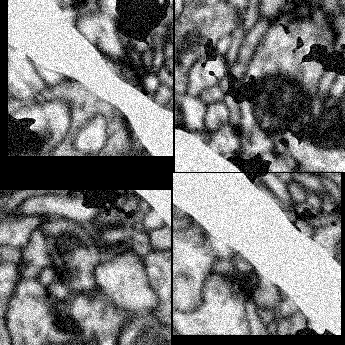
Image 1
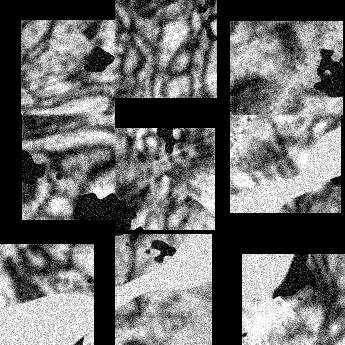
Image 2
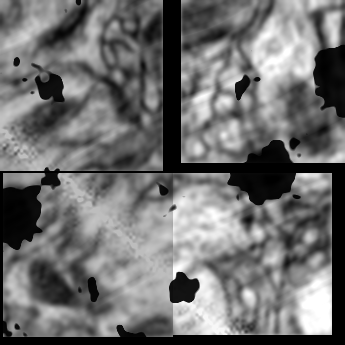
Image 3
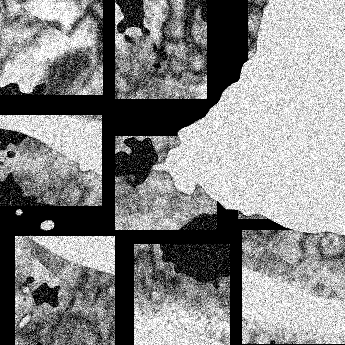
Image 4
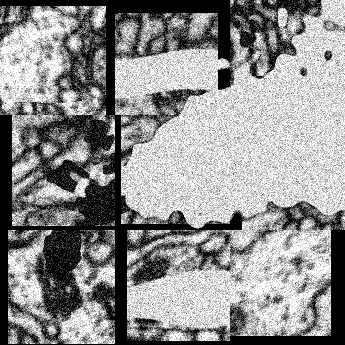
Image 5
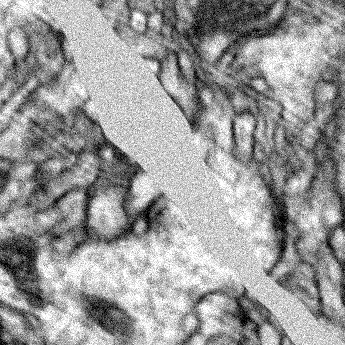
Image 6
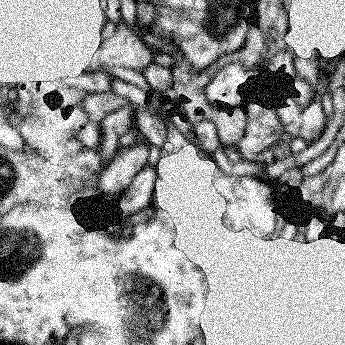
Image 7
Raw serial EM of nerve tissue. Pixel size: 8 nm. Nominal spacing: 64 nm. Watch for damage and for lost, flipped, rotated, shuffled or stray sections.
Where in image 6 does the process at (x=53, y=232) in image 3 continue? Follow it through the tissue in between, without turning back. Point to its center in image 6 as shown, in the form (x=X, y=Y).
(x=47, y=218)

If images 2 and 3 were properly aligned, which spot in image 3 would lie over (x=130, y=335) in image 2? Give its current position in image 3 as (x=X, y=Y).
(x=152, y=295)

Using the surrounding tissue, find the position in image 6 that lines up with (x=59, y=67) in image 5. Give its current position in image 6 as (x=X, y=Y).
(x=332, y=60)

